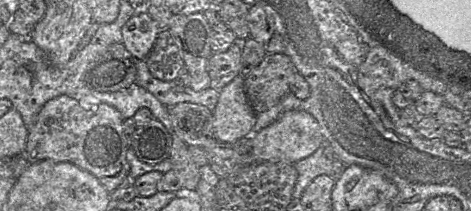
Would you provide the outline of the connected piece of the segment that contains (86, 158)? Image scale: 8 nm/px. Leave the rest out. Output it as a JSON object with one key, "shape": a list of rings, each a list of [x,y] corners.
{"shape":[[[67,95],[46,102],[35,122],[28,127],[25,157],[30,164],[42,160],[72,163],[94,175],[111,193],[129,176],[124,119],[113,106],[85,103],[93,108],[86,109],[78,100]]]}

